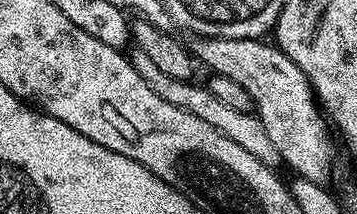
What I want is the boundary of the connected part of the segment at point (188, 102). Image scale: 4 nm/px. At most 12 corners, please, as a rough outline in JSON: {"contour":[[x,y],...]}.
{"contour":[[142,47],[127,58],[163,101],[171,101],[243,145],[251,157],[281,163],[252,110],[219,101],[208,86],[175,81]]}

